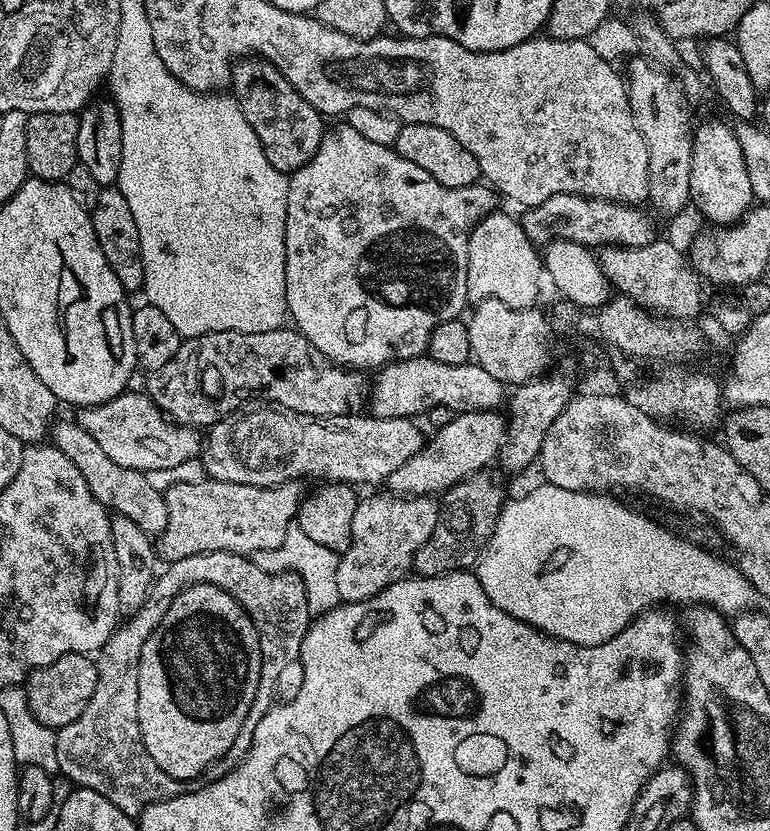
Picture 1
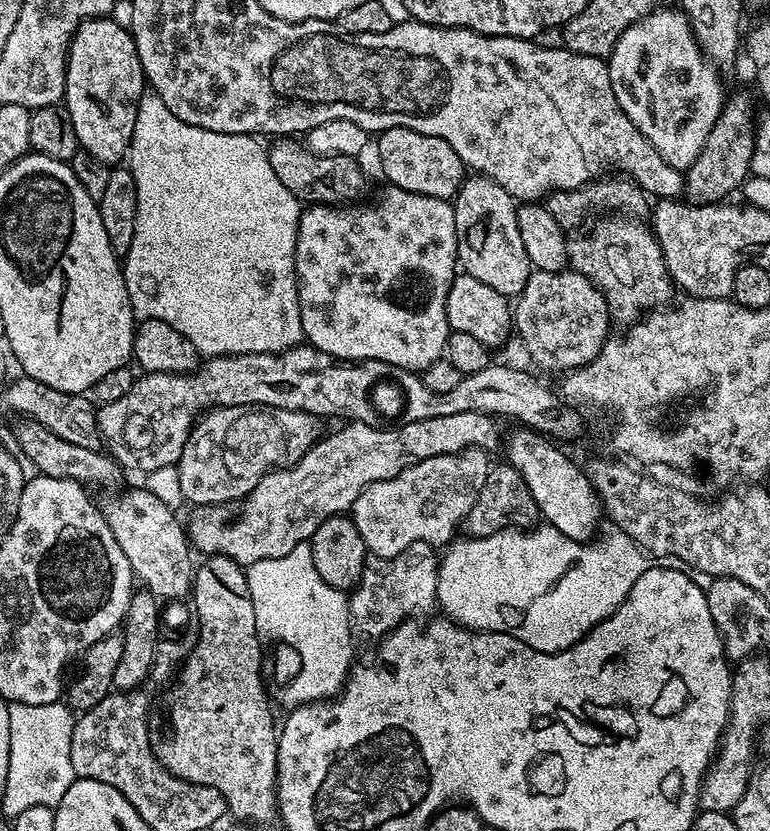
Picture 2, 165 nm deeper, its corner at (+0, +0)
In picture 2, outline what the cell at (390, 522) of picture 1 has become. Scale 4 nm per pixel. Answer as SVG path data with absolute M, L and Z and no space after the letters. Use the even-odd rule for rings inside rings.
M424 541L414 542L396 557L372 558L364 566L364 573L350 593L348 610L352 617L352 631L364 640L383 641L399 624L411 621L419 612L428 612L436 604L436 583L440 562L438 552Z

